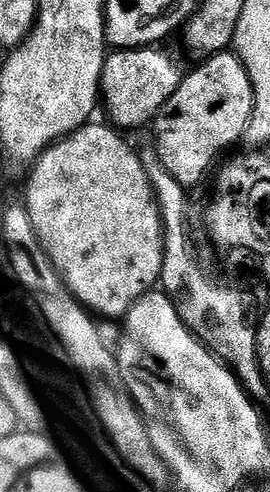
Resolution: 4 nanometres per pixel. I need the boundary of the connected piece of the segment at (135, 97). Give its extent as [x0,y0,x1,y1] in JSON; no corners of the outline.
[100,47,182,130]

